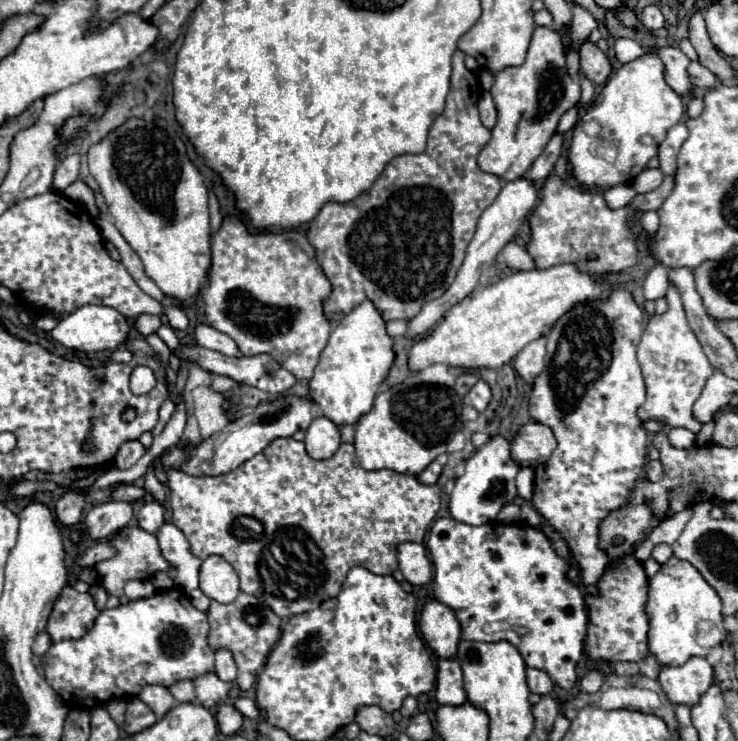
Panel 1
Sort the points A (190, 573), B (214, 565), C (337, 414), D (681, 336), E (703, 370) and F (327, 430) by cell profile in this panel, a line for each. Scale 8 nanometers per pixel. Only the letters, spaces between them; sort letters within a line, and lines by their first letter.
A
B
C
D E
F

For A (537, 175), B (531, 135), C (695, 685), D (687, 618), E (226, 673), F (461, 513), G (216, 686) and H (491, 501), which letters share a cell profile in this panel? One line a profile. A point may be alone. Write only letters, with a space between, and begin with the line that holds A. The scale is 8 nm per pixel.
A
B
C
D
E
F H
G

